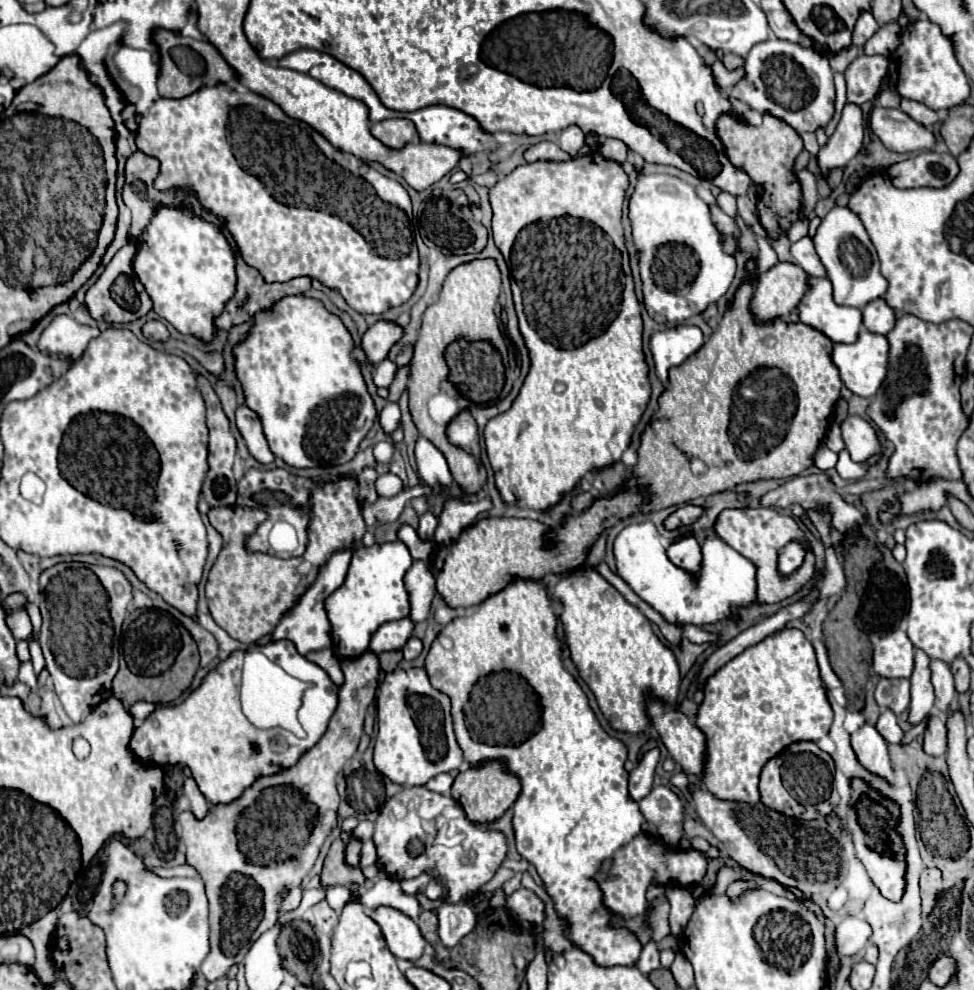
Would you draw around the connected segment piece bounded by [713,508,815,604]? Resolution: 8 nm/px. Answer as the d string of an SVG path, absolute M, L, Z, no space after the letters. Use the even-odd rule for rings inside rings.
M727 508L723 510L713 526L715 534L735 548L739 554L743 554L747 560L751 560L757 566L757 598L755 604L777 604L793 594L797 594L815 572L815 554L807 550L807 560L803 560L803 568L795 570L795 576L781 576L777 570L777 556L783 546L787 546L791 540L805 540L803 530L797 526L797 522L791 516L779 514L775 508Z

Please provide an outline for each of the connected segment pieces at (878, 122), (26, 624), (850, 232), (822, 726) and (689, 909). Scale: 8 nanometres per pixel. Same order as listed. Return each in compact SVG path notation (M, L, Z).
M875 106L869 122L883 146L893 152L933 150L937 144L935 134L929 128L923 128L923 124L911 120L903 110Z
M23 608L7 614L6 623L16 641L26 639L28 642L31 640L38 642L38 639L32 638L33 627L26 609Z
M831 208L823 218L815 238L815 250L827 268L837 304L863 308L867 302L881 298L887 292L887 280L879 272L879 258L861 220L849 208Z
M785 628L747 648L705 684L705 700L697 712L697 726L707 736L707 762L703 782L709 792L721 800L757 804L759 774L767 760L799 740L821 740L833 722L833 710L827 700L827 690L819 678L815 650L797 628Z
M671 886L671 888L667 888L665 894L671 902L671 914L669 914L671 932L675 936L679 936L683 932L683 928L687 926L689 916L695 910L695 900L687 894L687 890L683 886Z

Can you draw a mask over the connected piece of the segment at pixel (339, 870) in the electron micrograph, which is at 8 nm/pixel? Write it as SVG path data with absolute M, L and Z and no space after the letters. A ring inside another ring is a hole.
M337 838L325 858L323 864L323 872L321 872L321 884L327 886L347 886L347 884L361 884L363 886L363 878L357 878L357 870L345 864L345 844L341 838Z

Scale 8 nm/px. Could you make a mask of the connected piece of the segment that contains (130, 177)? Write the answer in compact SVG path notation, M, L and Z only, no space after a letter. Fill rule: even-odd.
M135 152L125 166L125 188L123 188L123 200L133 212L133 222L129 236L139 238L145 226L151 222L155 210L159 206L173 204L173 194L159 192L153 188L155 176L159 174L159 160L151 158L143 152Z

